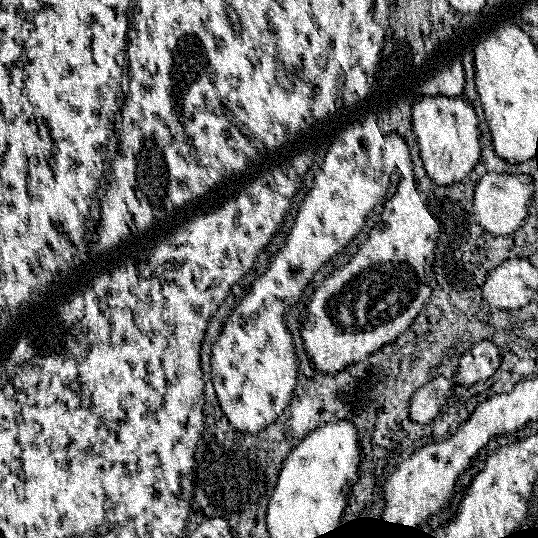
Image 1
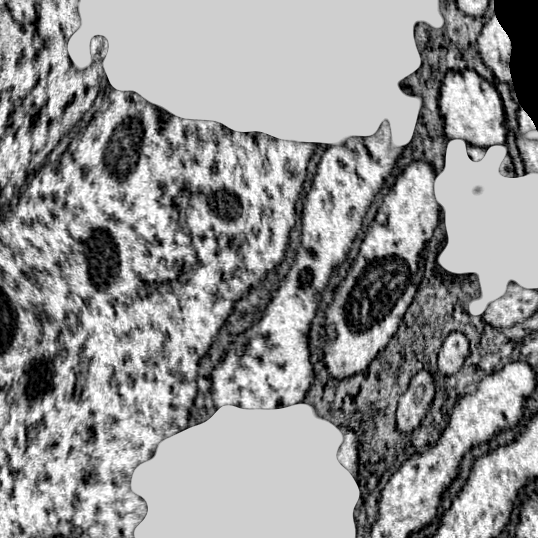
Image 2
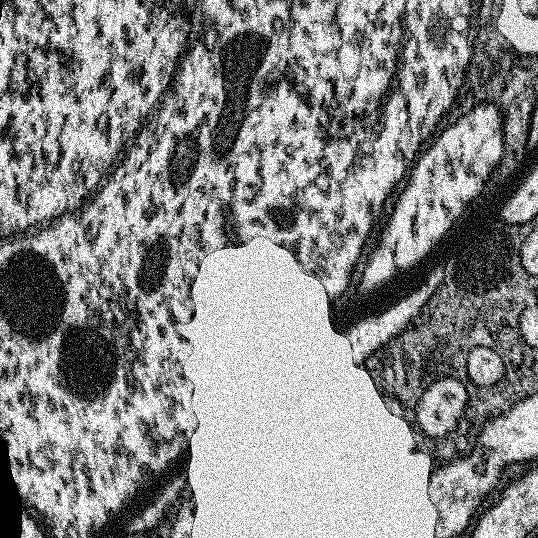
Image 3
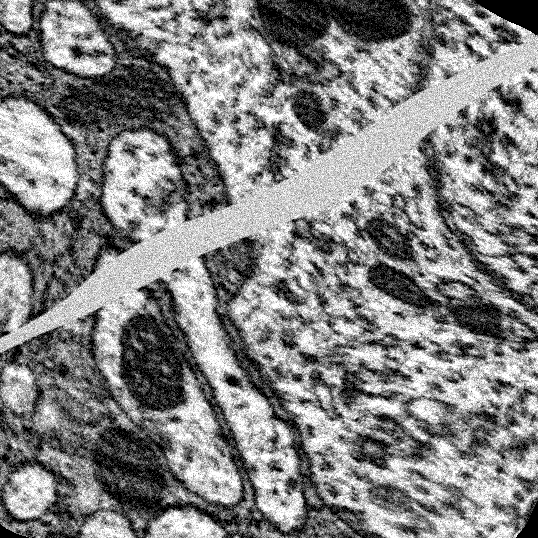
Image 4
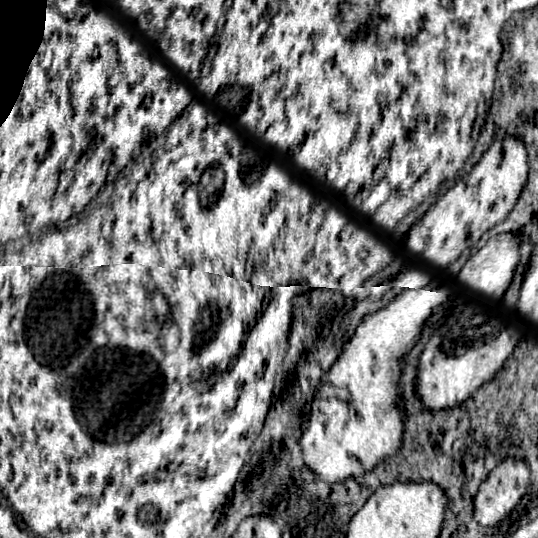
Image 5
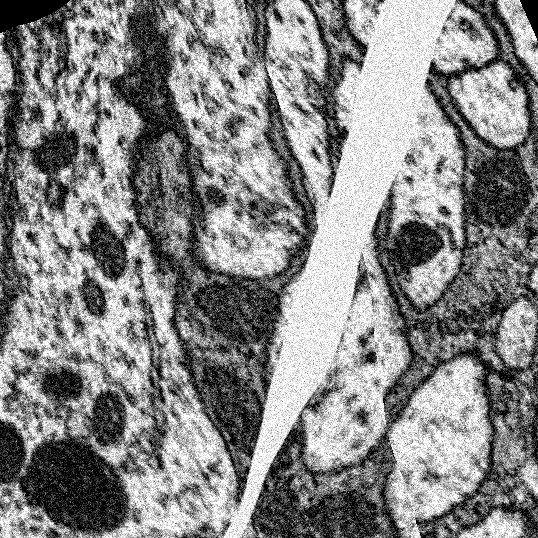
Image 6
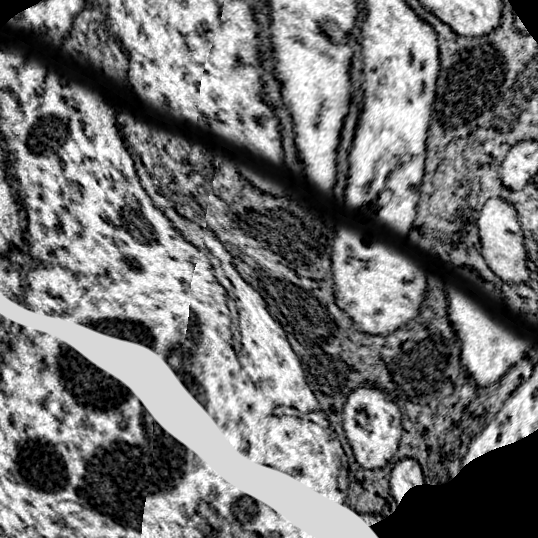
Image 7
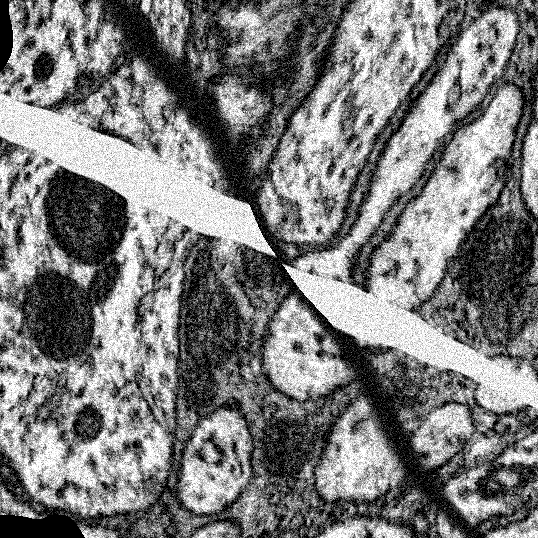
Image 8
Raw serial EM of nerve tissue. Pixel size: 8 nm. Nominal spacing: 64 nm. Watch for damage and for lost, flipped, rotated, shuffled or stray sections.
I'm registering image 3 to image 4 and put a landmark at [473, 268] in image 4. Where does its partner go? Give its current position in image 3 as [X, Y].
[171, 88]

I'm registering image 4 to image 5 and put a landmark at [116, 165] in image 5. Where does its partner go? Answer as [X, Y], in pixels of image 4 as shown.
[452, 172]

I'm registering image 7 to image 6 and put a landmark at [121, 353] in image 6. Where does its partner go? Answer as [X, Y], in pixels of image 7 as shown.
[177, 296]

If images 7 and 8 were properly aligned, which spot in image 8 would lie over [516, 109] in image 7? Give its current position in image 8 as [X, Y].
[510, 322]

